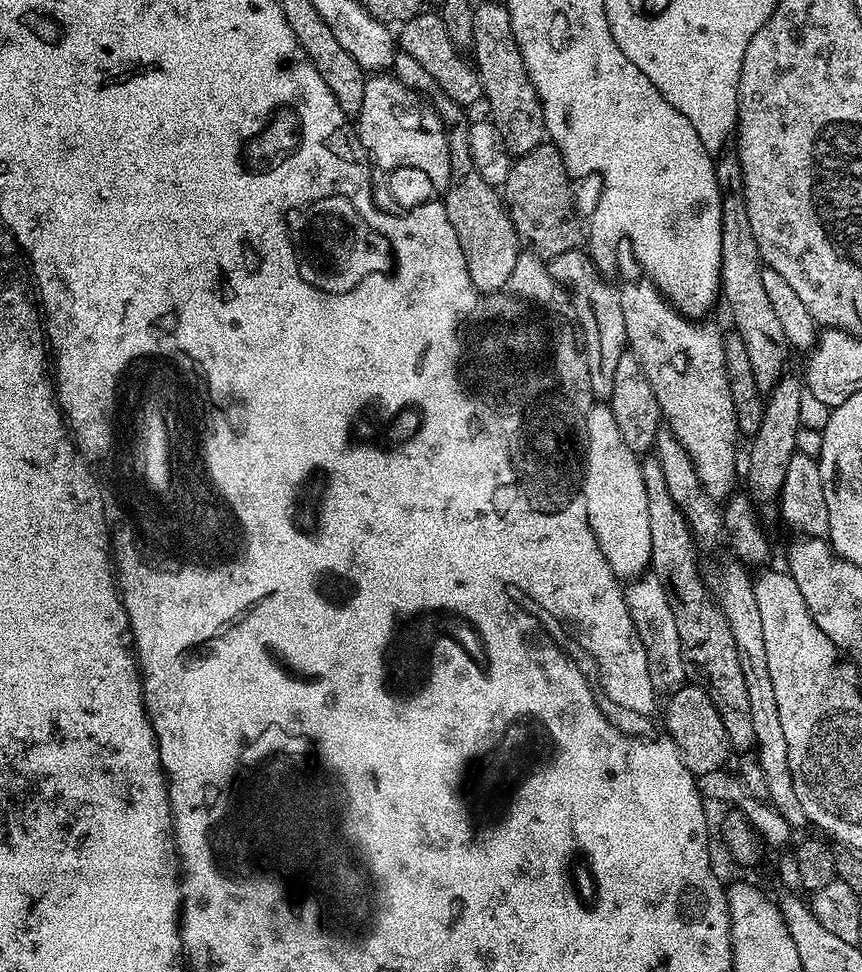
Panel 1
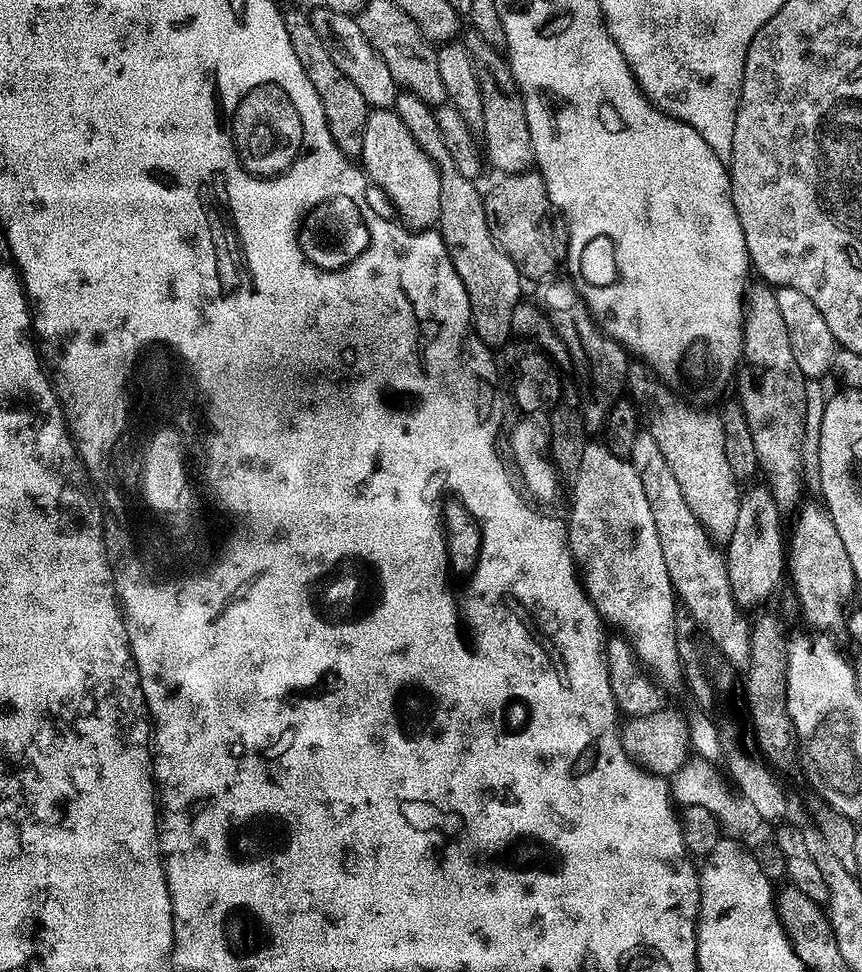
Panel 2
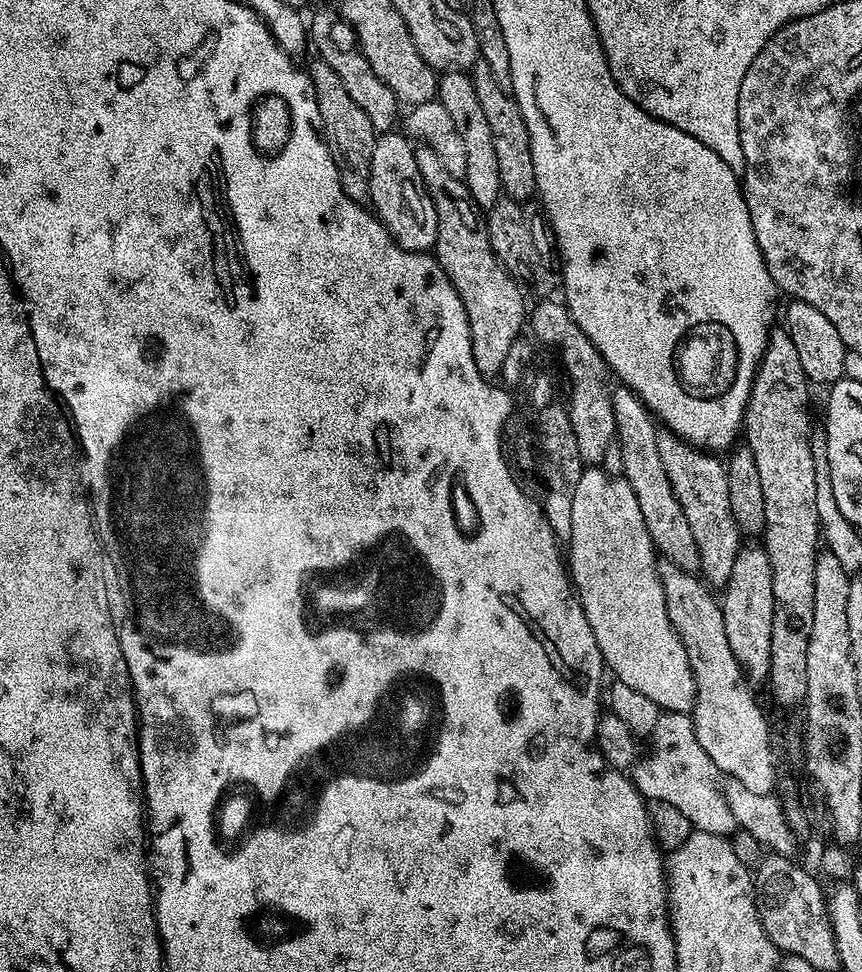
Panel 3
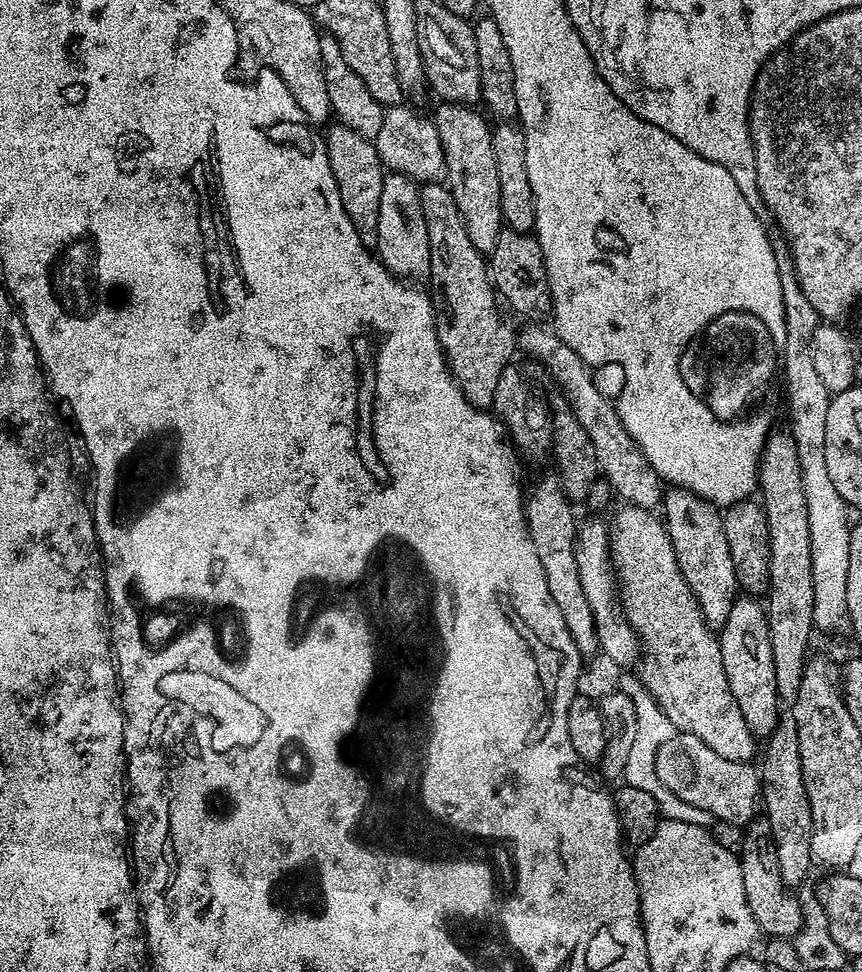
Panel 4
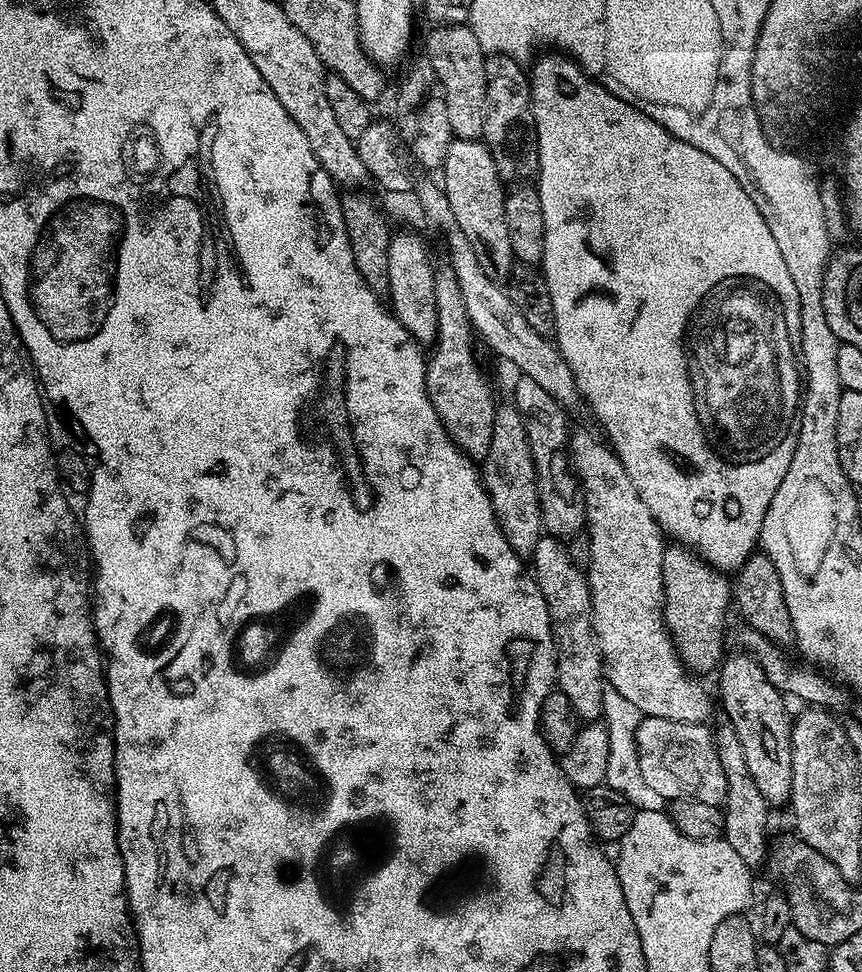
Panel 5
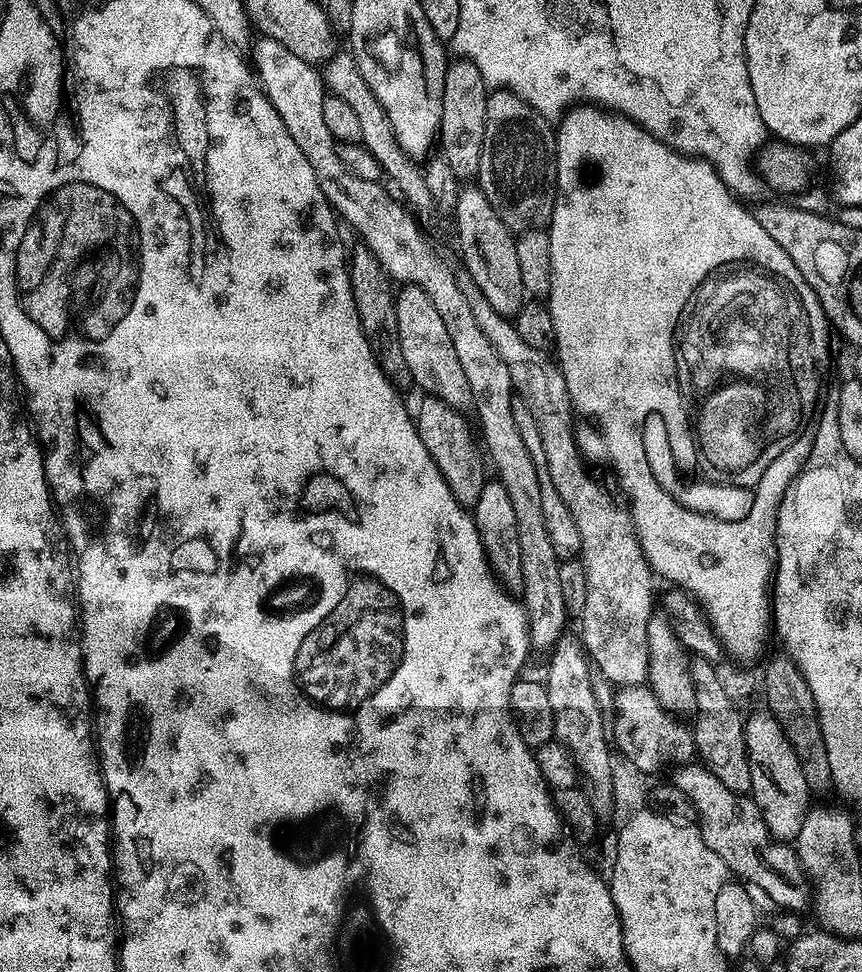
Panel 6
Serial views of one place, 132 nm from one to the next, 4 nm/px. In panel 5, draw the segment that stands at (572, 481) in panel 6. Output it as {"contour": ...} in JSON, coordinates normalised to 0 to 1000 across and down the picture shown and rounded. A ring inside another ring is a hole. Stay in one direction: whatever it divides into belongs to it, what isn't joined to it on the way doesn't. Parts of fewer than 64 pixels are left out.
{"contour":[[[687,444],[662,445],[661,480],[677,503],[680,549],[684,553],[684,578],[680,581],[680,592],[687,616],[687,647],[691,653],[696,680],[701,683],[702,701],[710,704],[722,718],[740,726],[744,738],[816,745],[826,733],[826,720],[820,710],[811,704],[813,701],[804,698],[795,687],[770,640],[768,578],[771,552],[749,516],[745,516],[742,505],[735,500],[731,488],[726,488],[722,475],[709,460],[693,449]]]}

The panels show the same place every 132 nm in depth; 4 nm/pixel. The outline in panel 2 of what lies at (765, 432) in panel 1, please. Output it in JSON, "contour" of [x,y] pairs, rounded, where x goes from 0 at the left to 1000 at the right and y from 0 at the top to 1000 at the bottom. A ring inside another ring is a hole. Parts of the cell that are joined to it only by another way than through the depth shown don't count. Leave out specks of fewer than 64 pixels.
{"contour":[[[890,497],[876,498],[868,500],[874,502],[862,503],[856,537],[842,557],[849,610],[860,623],[882,620],[904,603],[905,596],[911,596],[912,593],[912,539],[905,536],[907,524]]]}

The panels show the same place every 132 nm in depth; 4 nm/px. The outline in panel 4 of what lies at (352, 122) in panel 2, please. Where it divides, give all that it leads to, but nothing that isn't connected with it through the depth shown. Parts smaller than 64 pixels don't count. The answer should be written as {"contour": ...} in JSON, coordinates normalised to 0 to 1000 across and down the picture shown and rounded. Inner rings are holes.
{"contour":[[[385,126],[379,129],[376,148],[381,152],[383,175],[387,179],[390,194],[406,228],[411,228],[419,243],[435,244],[439,233],[439,208],[443,208],[443,187],[448,180],[435,147],[428,141],[415,138],[415,134],[408,134],[406,130]]]}

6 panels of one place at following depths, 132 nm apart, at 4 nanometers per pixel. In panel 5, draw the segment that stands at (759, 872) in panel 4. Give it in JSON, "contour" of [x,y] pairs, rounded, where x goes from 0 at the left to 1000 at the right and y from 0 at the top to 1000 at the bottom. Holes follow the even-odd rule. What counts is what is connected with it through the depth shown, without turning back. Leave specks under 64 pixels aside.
{"contour":[[[843,743],[829,746],[828,760],[833,784],[838,784],[838,796],[842,796],[842,821],[838,828],[840,837],[839,863],[852,870],[852,874],[860,881],[861,887],[874,895],[881,894],[882,888],[890,886],[893,881],[893,863],[891,864],[891,835],[893,829],[889,821],[884,821],[884,813],[879,813],[870,791],[865,788],[865,779],[861,772],[861,763],[856,755],[852,755],[852,747]]]}

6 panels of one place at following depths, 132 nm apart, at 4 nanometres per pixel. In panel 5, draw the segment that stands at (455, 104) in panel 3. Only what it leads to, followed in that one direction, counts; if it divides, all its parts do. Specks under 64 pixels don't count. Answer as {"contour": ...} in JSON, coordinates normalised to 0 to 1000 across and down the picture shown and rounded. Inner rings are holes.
{"contour":[[[527,142],[517,154],[513,180],[513,192],[522,208],[522,216],[527,216],[527,228],[531,228],[536,241],[541,241],[559,279],[570,288],[588,289],[594,281],[596,264],[585,215],[587,189],[580,184],[568,154],[557,144]]]}

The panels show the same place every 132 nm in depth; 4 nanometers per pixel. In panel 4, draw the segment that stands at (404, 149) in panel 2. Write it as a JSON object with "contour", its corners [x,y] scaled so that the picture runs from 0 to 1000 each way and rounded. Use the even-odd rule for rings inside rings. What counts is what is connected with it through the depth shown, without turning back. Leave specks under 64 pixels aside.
{"contour":[[[450,177],[443,187],[443,208],[439,208],[439,233],[434,244],[435,262],[456,284],[470,290],[492,290],[499,282],[499,241],[490,220],[484,186],[465,177]]]}

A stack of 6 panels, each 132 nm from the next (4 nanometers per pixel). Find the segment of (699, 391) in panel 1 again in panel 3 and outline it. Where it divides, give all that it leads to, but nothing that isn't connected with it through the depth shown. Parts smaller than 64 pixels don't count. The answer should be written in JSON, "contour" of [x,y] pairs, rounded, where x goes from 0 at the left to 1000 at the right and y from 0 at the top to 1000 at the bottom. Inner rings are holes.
{"contour":[[[774,442],[761,445],[763,471],[768,484],[777,496],[778,504],[800,540],[806,561],[810,564],[810,586],[825,606],[835,607],[845,601],[852,575],[861,563],[861,551],[847,528],[846,504],[843,503],[841,478],[834,470],[805,461],[788,449]]]}

